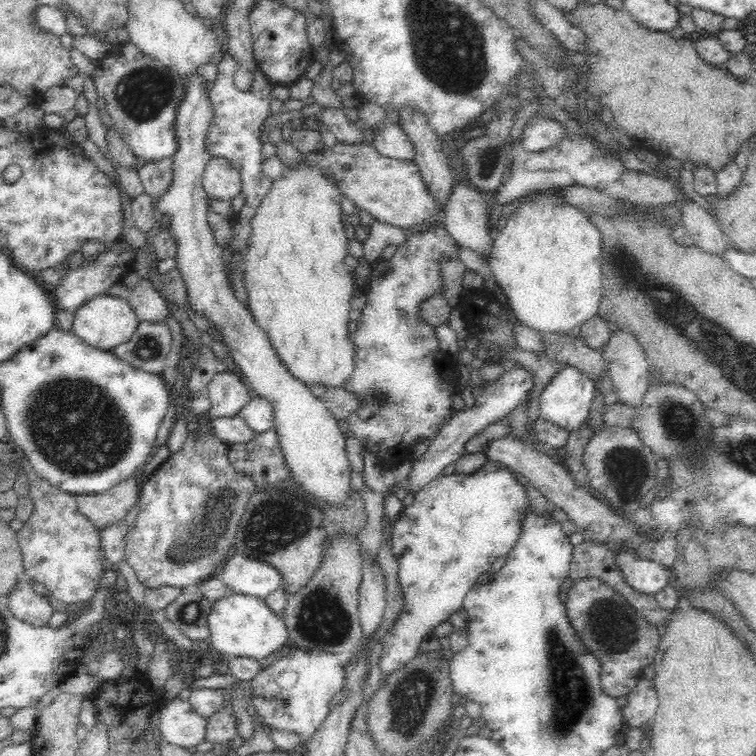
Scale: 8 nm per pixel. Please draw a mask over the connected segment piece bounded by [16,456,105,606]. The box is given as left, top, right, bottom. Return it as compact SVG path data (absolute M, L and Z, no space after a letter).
M20 456L19 459L28 477L29 498L33 502L31 517L16 532L24 565L23 577L41 582L58 602L85 605L98 590L98 580L105 570L99 530L80 515L76 495L64 492L37 476L26 457Z

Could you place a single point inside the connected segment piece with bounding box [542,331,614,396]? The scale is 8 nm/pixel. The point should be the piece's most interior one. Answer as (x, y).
(574, 352)

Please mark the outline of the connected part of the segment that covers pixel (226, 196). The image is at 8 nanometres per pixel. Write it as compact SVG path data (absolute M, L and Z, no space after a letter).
M212 157L202 175L202 185L211 199L232 201L241 194L240 173L221 157Z

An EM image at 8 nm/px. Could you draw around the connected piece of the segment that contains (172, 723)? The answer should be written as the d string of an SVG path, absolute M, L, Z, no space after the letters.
M186 700L164 703L158 726L161 739L171 745L192 750L205 740L206 720Z

